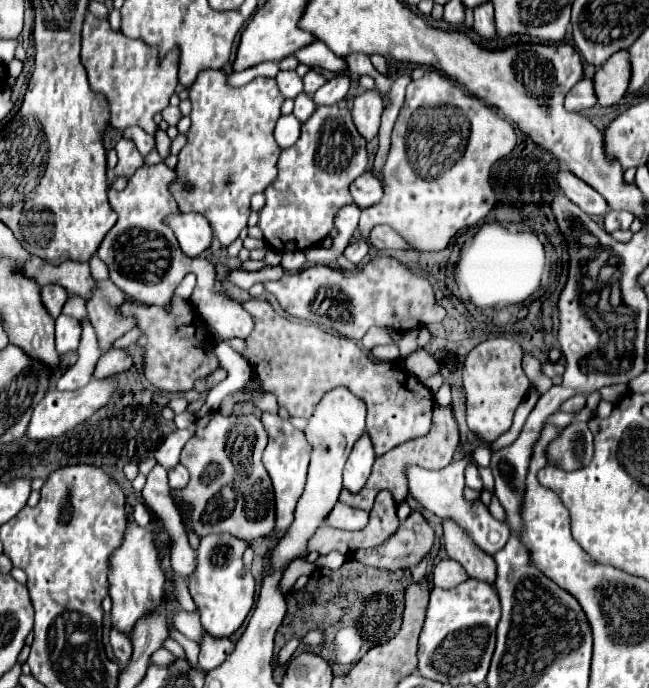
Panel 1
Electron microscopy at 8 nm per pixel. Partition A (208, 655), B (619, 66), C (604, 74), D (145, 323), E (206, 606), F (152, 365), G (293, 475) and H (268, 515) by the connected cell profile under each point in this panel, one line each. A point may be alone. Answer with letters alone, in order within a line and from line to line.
A
B C
D F
E
G
H

